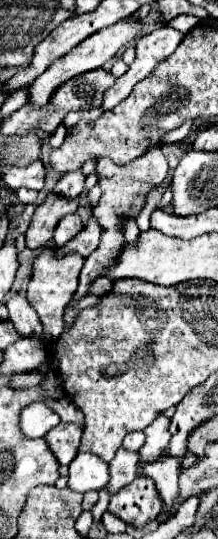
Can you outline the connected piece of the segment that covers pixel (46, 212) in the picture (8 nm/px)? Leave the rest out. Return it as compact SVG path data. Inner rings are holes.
M49 194L45 198L45 202L41 206L37 206L35 214L33 214L33 220L25 232L25 244L27 248L31 250L41 250L45 246L51 244L53 240L53 230L57 226L57 222L71 214L71 212L77 212L79 208L79 200L65 200L61 196L55 196L55 194Z

